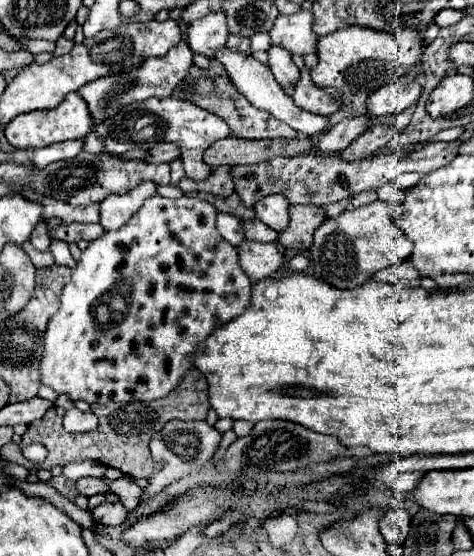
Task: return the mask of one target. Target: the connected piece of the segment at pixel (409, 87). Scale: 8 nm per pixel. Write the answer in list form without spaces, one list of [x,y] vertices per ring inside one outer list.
[[[418,82],[408,84],[386,84],[368,98],[368,114],[386,116],[386,114],[400,114],[408,110],[412,104],[418,102],[422,86]]]

